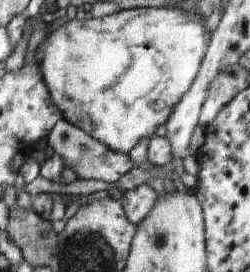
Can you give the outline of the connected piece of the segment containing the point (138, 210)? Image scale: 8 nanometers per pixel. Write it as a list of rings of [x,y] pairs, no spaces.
[[[148,183],[134,189],[126,189],[121,198],[121,203],[127,220],[137,225],[148,216],[157,198],[157,192]]]

